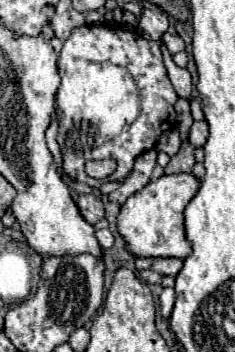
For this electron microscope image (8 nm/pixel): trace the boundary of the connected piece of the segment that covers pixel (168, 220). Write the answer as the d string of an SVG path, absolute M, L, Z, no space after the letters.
M192 174L162 176L132 194L120 208L116 230L126 242L126 250L138 258L186 258L192 248L184 236L184 208L198 192L200 182Z

